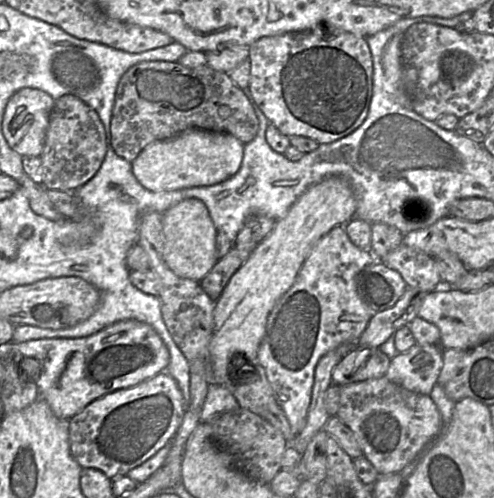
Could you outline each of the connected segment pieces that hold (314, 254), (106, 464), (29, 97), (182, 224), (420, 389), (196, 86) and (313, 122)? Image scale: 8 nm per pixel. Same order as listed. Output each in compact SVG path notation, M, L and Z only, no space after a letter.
M336 226L332 228L313 246L311 252L309 253L300 271L298 272L293 285L278 300L278 302L276 303L276 305L274 306L274 308L268 315L265 334L264 334L264 337L258 349L258 361L265 371L267 380L272 389L274 397L278 405L284 411L285 416L290 424L291 431L294 434L294 436L298 436L306 424L308 409L309 409L311 398L312 398L312 388L314 385L315 369L316 369L318 362L330 350L337 348L341 344L356 343L359 337L361 336L361 334L364 332L364 330L368 326L368 323L373 316L372 310L361 300L361 298L359 297L357 293L355 278L356 278L356 275L365 266L373 263L375 260L377 259L373 255L371 248L368 248L368 250L360 249L355 244L353 244L353 242L348 237L348 234L345 231L344 226Z
M161 372L135 386L99 398L73 416L69 420L71 455L82 468L100 470L111 480L124 476L170 443L182 423L185 410L186 403L177 382L167 372Z
M22 88L15 92L4 110L2 129L9 146L24 156L40 156L55 99L43 90Z
M197 198L180 201L162 215L166 265L182 278L200 282L219 260L216 254L217 229L207 206Z
M417 343L407 352L398 353L391 359L385 377L409 391L422 395L430 395L435 384L438 383L442 366L443 350L440 347L434 345L419 345Z
M145 61L122 75L111 120L111 146L118 156L132 163L151 142L190 128L230 133L247 144L257 135L259 120L246 94L229 74L208 65L188 68L178 61Z
M320 25L299 32L262 37L249 46L251 63L249 89L269 119L287 136L309 137L319 144L330 143L355 131L366 119L372 99L373 62L363 37Z

